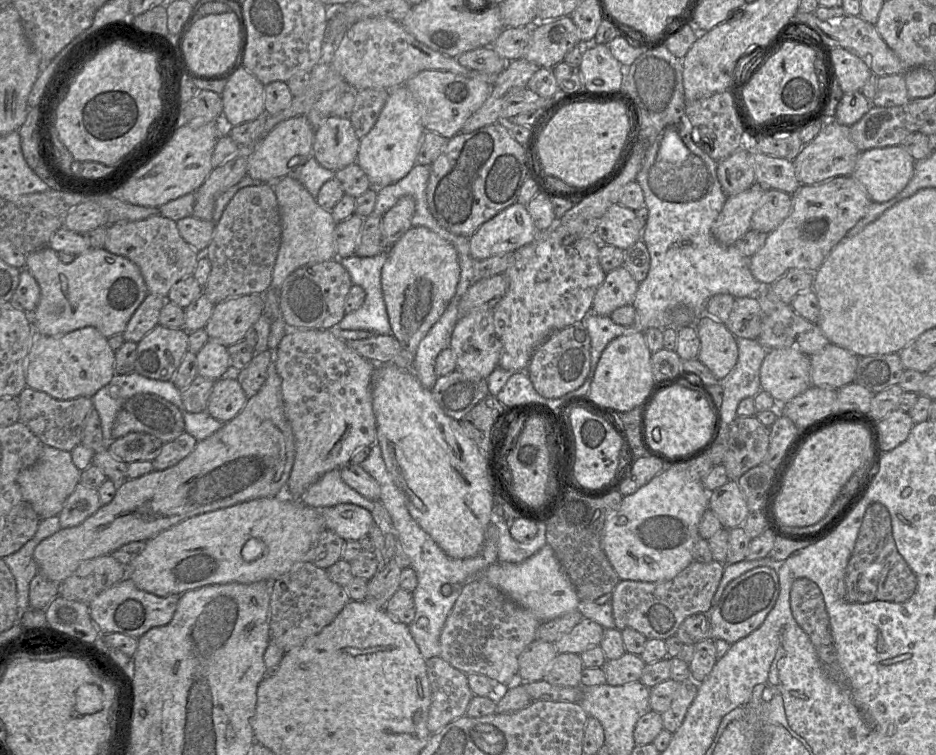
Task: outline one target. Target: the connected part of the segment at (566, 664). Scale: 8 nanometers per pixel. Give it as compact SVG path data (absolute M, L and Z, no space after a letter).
M575 653L558 654L544 680L555 686L576 687L581 684L583 668L580 655Z

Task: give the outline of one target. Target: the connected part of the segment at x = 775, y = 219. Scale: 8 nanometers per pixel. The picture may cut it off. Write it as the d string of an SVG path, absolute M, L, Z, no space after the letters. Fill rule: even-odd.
M775 189L766 190L751 218L751 229L767 235L783 222L791 210L791 194Z

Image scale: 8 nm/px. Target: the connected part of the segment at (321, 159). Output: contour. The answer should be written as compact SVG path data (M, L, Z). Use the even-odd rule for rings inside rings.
M330 116L315 130L312 155L323 167L338 171L356 162L359 144L350 119Z

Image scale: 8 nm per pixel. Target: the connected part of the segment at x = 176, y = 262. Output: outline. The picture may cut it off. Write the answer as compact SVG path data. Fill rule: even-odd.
M159 214L137 221L121 221L107 226L103 248L128 258L140 269L148 293L166 298L178 281L193 275L203 253L197 252L180 235L175 221Z

